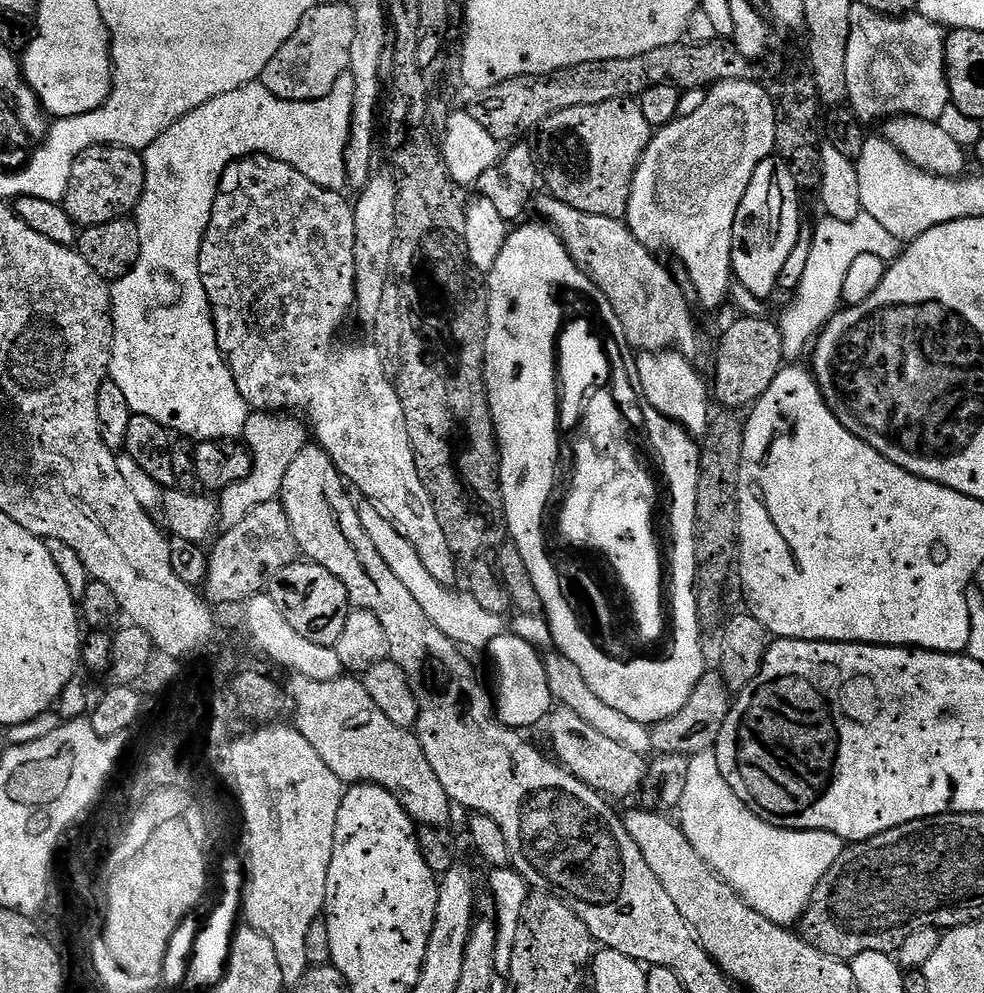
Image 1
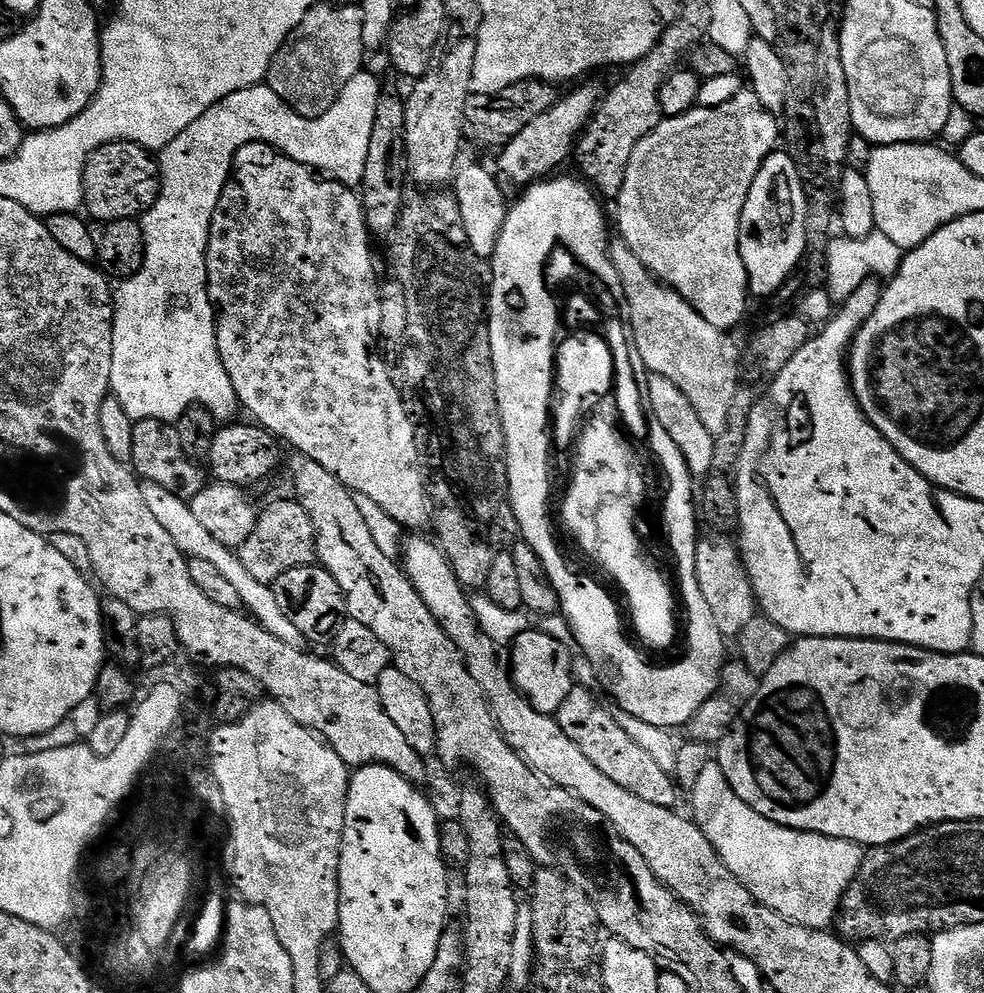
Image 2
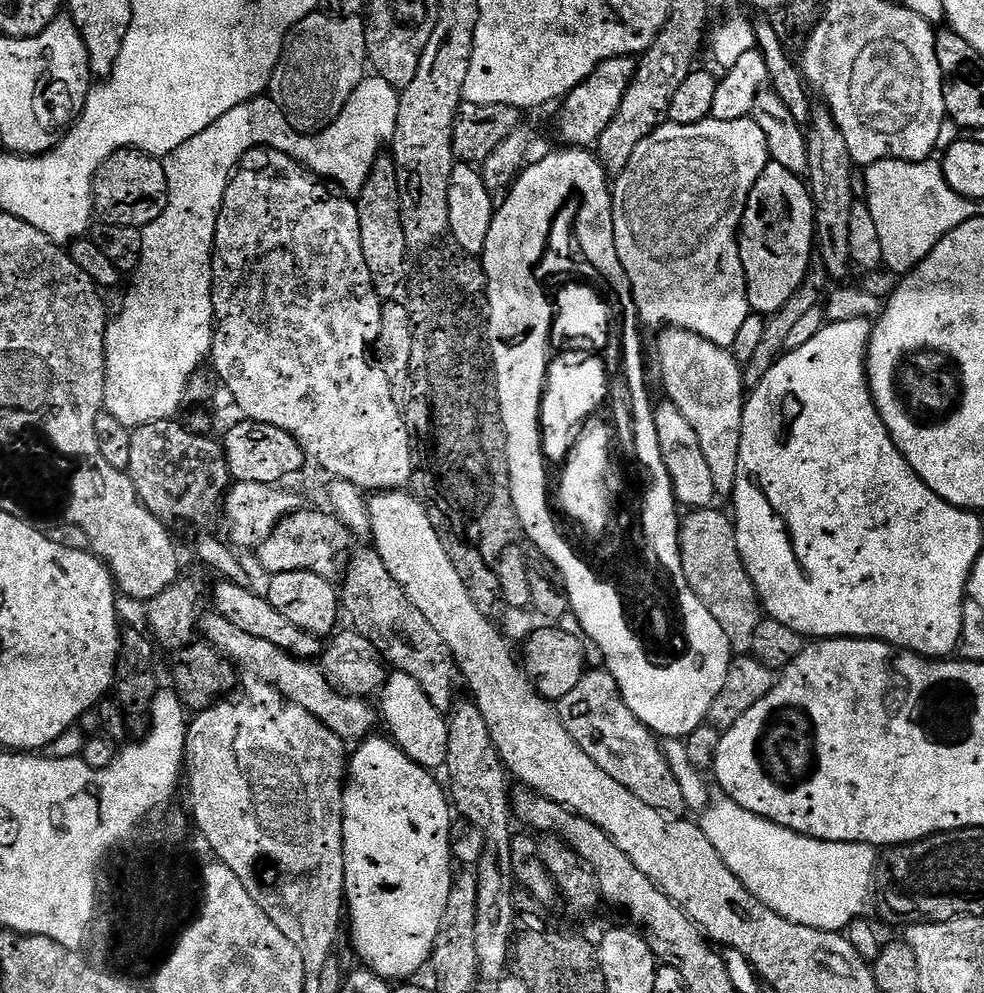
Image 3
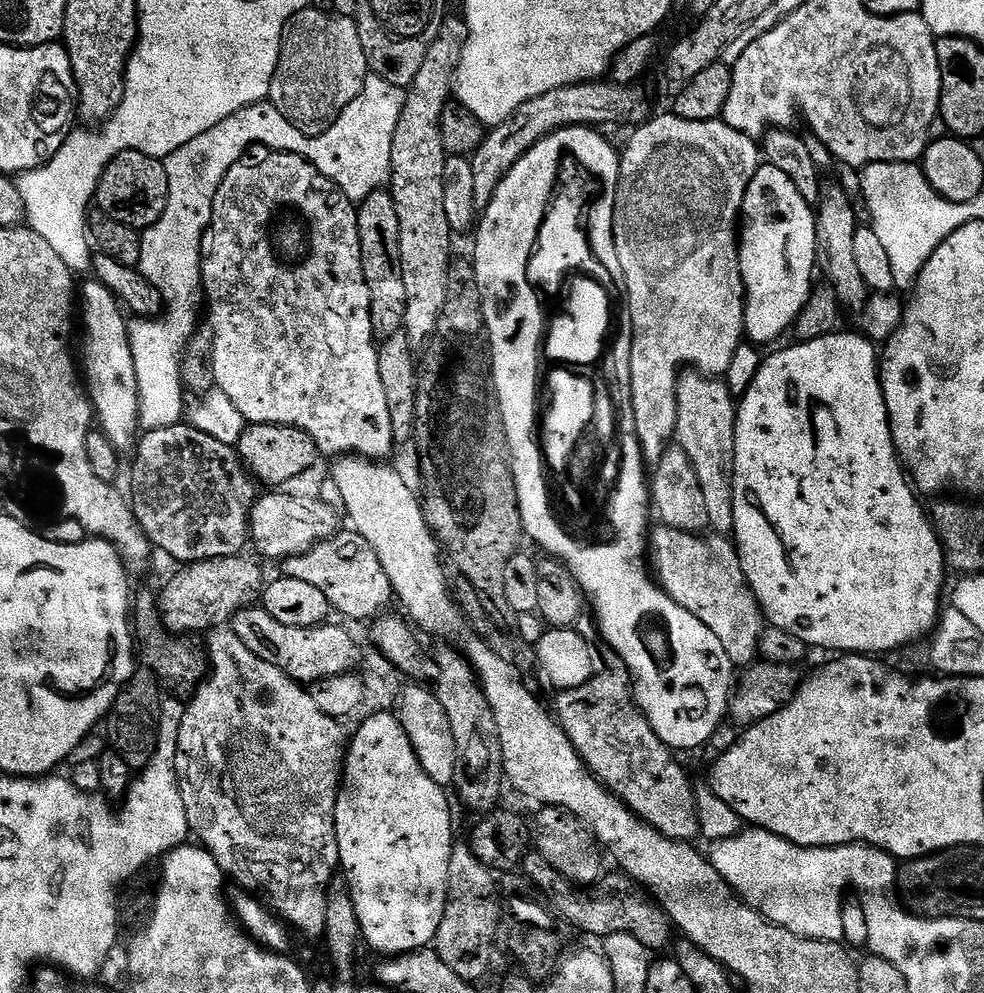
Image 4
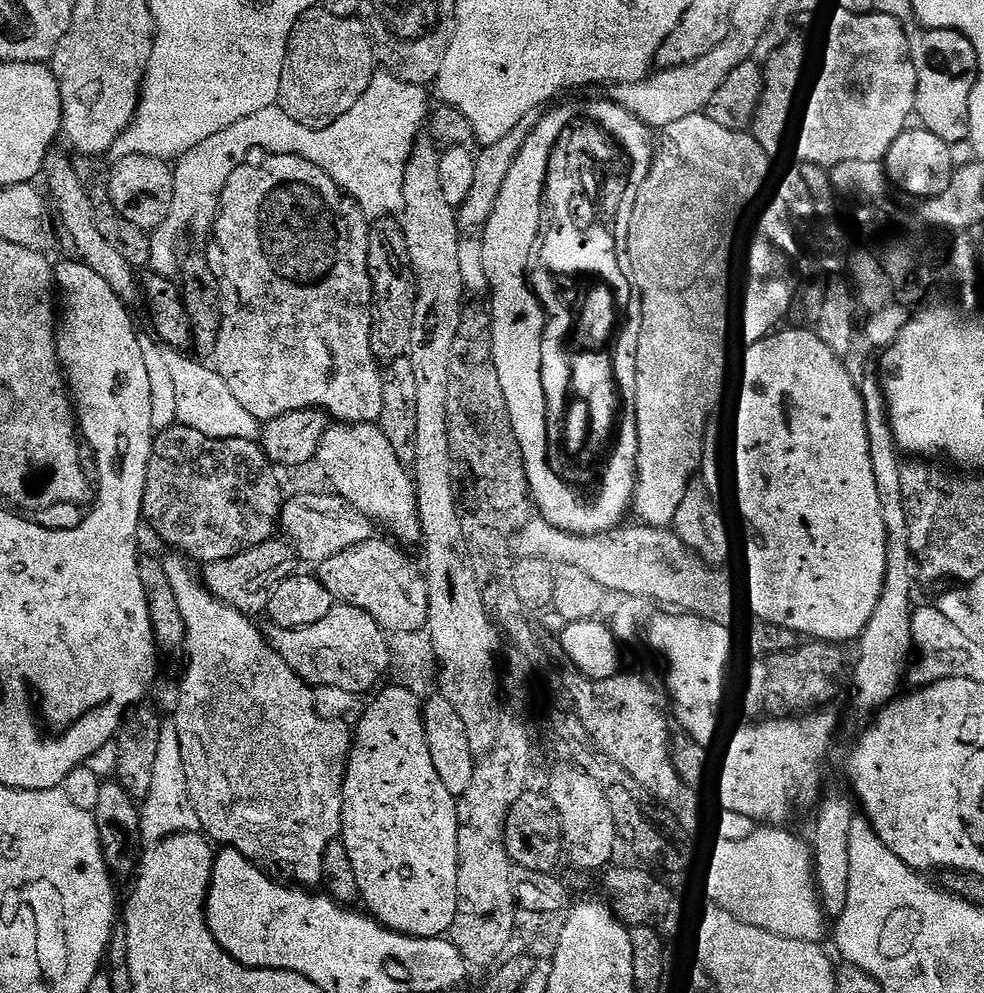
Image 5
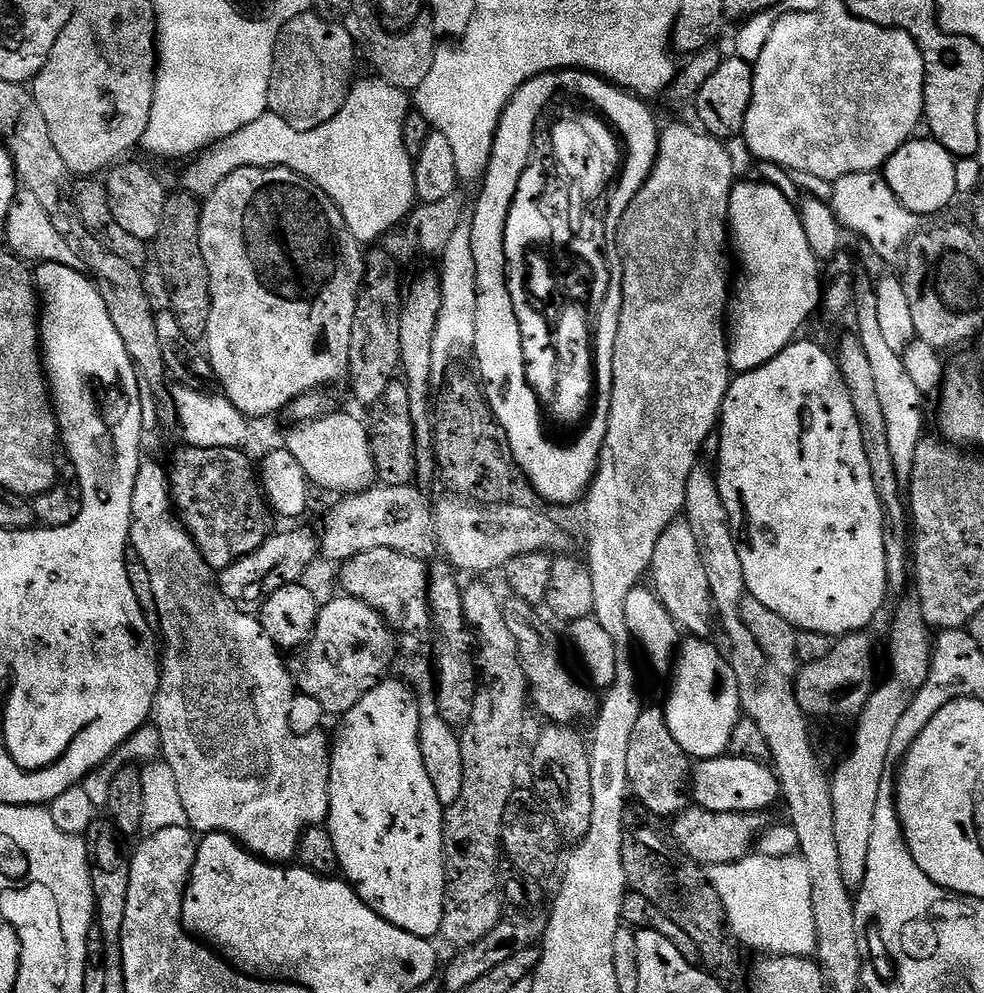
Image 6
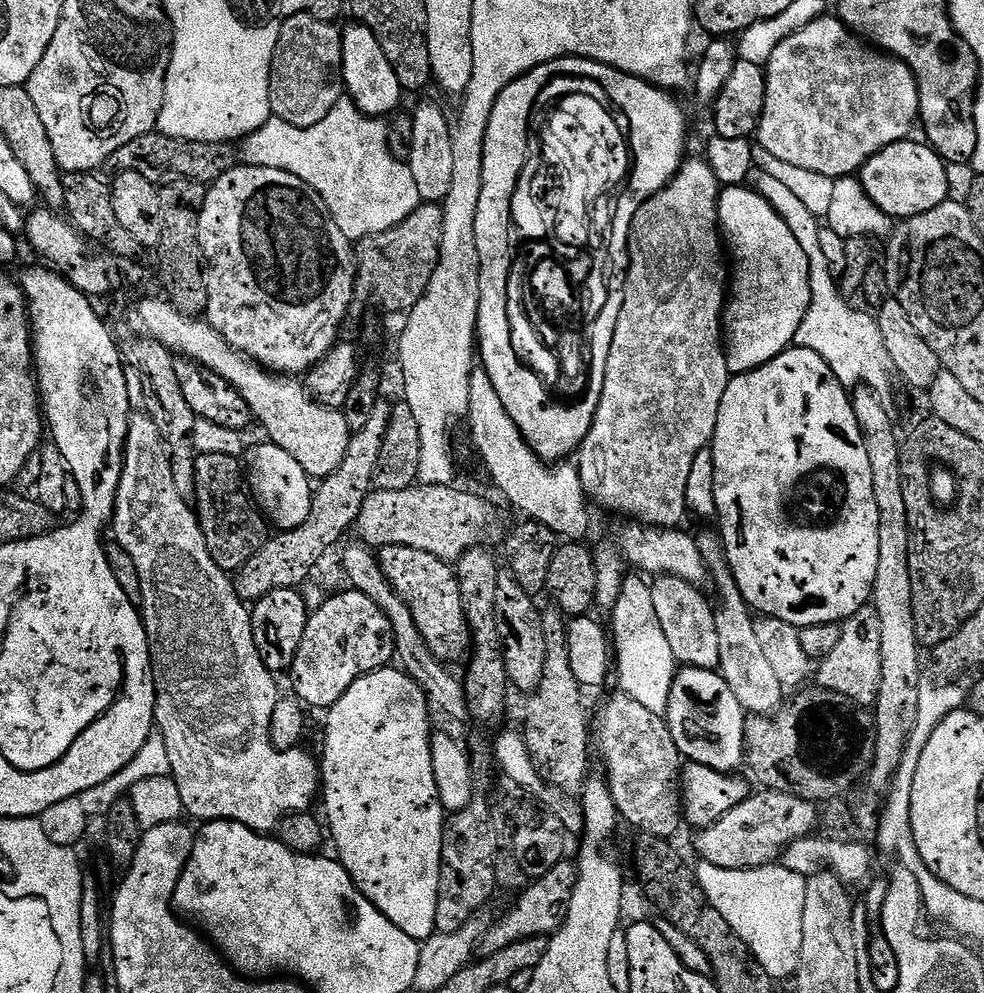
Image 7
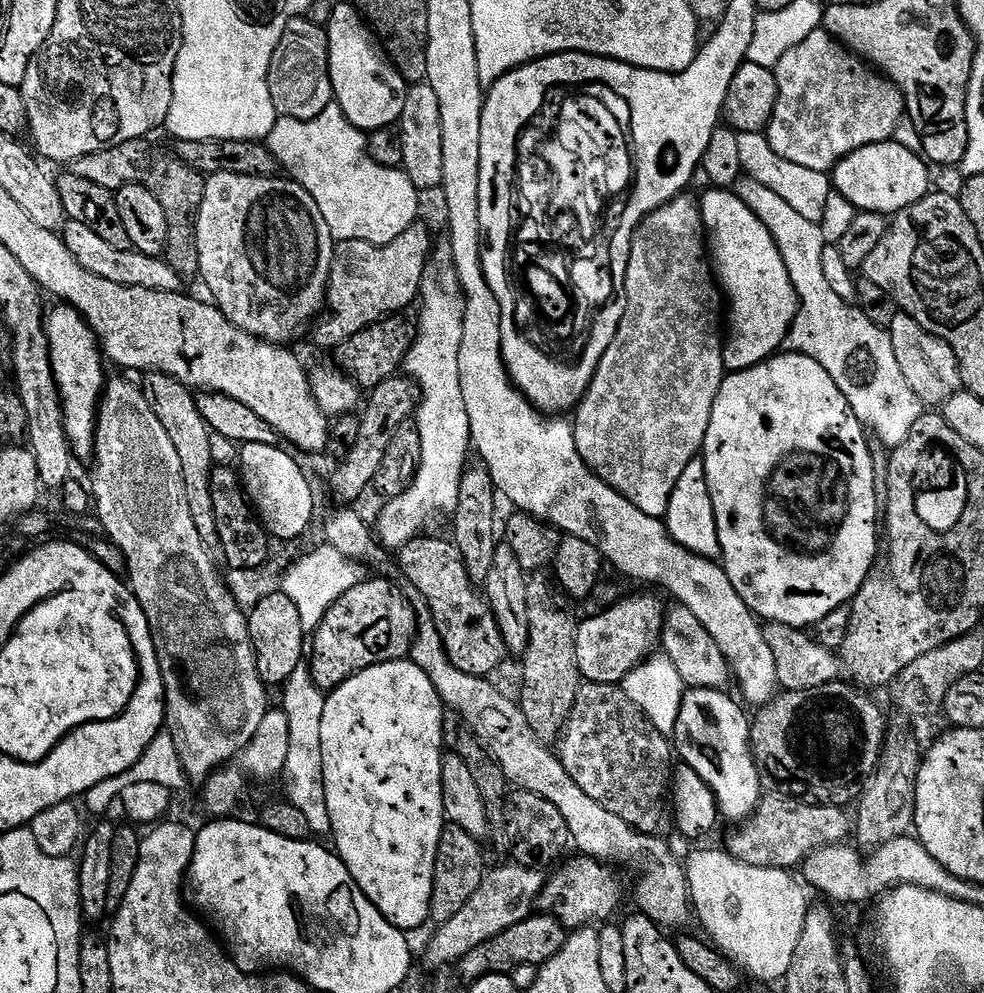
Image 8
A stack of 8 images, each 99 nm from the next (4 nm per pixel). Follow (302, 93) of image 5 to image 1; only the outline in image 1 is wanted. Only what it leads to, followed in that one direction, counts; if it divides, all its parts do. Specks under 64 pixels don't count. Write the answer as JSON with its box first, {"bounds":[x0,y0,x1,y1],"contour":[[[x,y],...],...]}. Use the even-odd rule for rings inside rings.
{"bounds":[262,3,356,102],"contour":[[[317,3],[302,18],[298,30],[285,42],[282,50],[270,58],[262,82],[270,94],[290,102],[310,102],[326,98],[338,78],[342,78],[351,66],[351,46],[355,34],[356,10],[351,3]]]}

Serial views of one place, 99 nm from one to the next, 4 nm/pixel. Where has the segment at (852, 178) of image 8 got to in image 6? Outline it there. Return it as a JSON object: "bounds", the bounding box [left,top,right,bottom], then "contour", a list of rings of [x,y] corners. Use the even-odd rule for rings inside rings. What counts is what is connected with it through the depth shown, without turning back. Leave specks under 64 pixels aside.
{"bounds":[882,138,957,218],"contour":[[[913,138],[894,153],[882,169],[882,175],[898,202],[906,210],[921,218],[940,212],[956,196],[957,157],[948,153],[938,141],[925,138]]]}

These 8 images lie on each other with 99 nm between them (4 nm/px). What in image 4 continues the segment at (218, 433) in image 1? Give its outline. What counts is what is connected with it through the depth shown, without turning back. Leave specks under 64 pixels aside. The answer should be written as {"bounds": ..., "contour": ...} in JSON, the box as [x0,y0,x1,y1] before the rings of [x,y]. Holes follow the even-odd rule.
{"bounds":[128,74,405,429],"contour":[[[370,74],[358,98],[354,98],[354,102],[342,110],[331,130],[323,132],[321,136],[302,135],[270,102],[251,104],[230,114],[230,118],[218,122],[218,126],[206,130],[206,134],[198,134],[198,138],[186,142],[186,146],[178,146],[174,154],[163,157],[166,178],[170,182],[170,194],[162,218],[143,229],[140,237],[142,258],[138,265],[140,273],[160,292],[162,315],[159,318],[133,319],[128,329],[130,350],[134,354],[134,370],[138,378],[141,429],[165,428],[181,423],[186,408],[186,394],[181,385],[180,358],[185,344],[193,339],[196,311],[199,308],[201,311],[202,308],[202,257],[206,252],[206,233],[212,226],[212,207],[218,186],[222,186],[228,171],[245,159],[244,151],[251,144],[269,144],[272,152],[295,152],[297,156],[303,156],[327,180],[334,181],[348,200],[361,202],[389,183],[392,175],[394,130],[398,130],[398,118],[402,114],[405,95],[405,89],[386,82],[381,76]]]}

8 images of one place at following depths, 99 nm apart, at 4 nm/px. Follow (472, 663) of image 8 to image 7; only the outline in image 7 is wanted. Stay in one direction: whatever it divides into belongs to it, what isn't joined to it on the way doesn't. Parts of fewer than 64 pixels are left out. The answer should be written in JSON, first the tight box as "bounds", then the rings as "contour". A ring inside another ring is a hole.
{"bounds":[378,544,470,666],"contour":[[[391,544],[379,549],[378,559],[382,574],[386,574],[398,598],[410,606],[410,614],[414,614],[414,622],[430,650],[445,665],[456,666],[452,664],[460,659],[461,663],[470,652],[470,633],[455,567],[442,558],[434,558],[434,554],[426,554],[426,550],[414,550],[414,546]]]}

